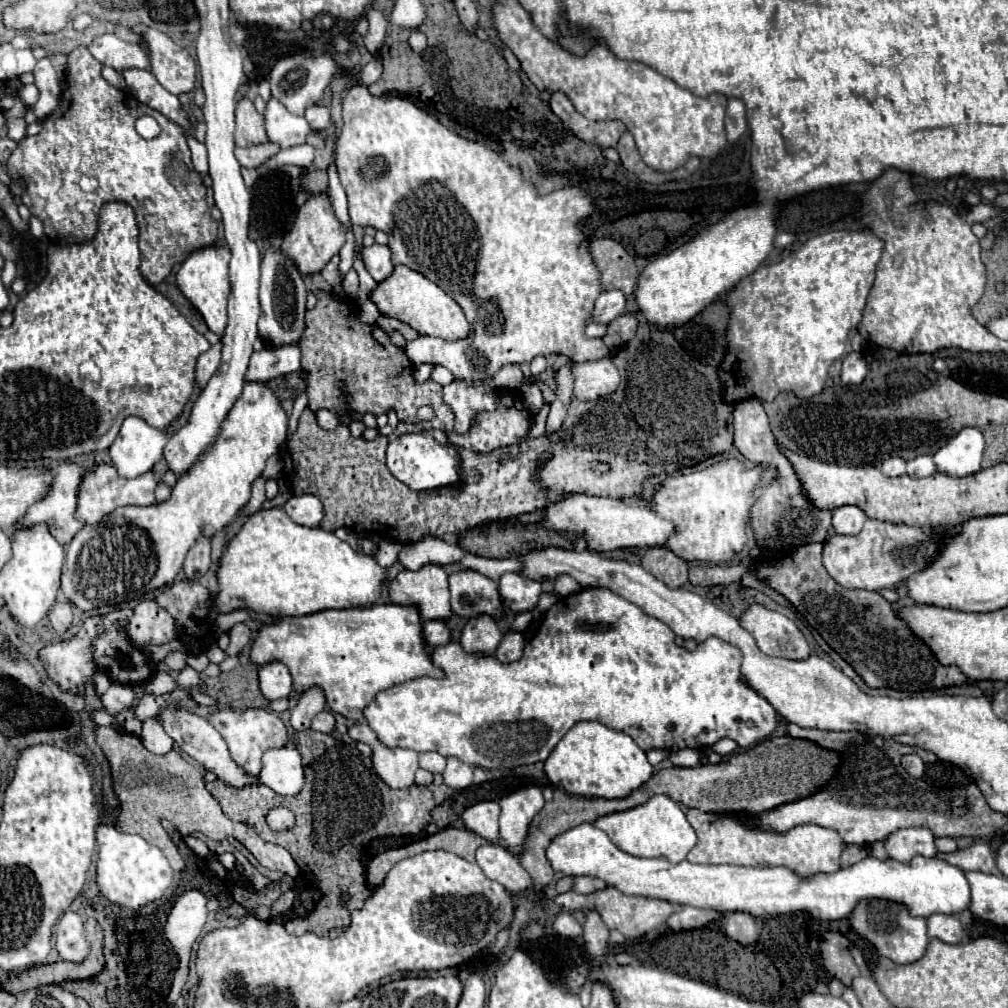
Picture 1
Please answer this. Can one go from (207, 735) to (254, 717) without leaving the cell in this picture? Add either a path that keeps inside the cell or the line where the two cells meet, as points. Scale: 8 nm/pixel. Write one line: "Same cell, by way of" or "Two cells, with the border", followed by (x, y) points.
Two cells, with the border (208, 718), (211, 726), (214, 726), (215, 730), (218, 730), (227, 741), (227, 746), (233, 760), (243, 766), (247, 772), (258, 775)

